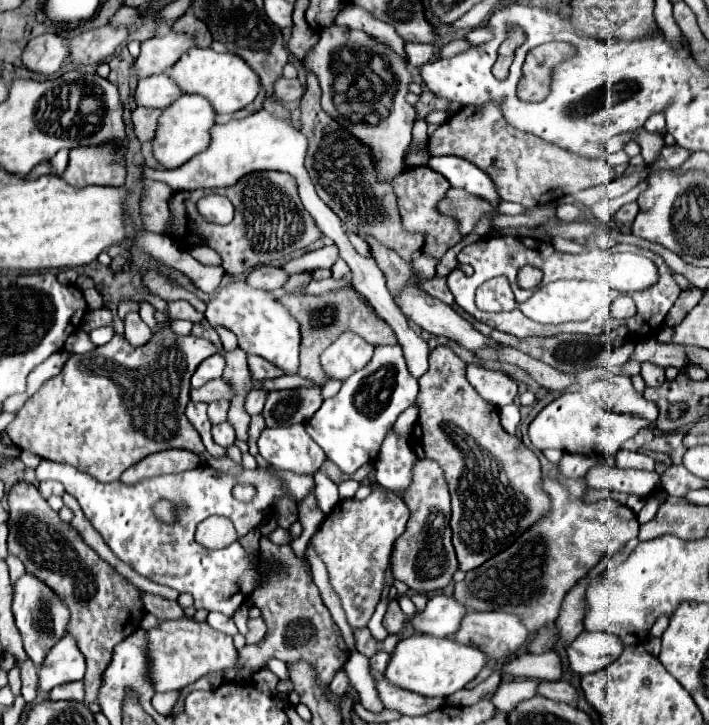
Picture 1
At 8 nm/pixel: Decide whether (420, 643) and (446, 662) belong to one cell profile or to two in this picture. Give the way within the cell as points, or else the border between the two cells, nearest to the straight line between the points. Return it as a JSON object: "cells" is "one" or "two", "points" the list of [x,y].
{"cells":"one","points":[[433,651]]}

